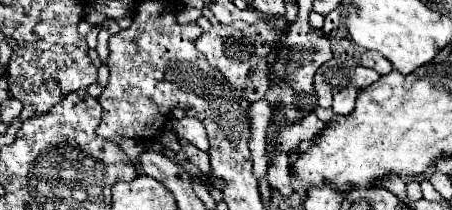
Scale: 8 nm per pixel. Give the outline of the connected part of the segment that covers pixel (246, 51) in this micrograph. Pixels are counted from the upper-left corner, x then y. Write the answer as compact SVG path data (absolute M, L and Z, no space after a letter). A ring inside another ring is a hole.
M231 23L231 25L215 25L211 31L203 33L197 41L195 47L207 57L207 63L217 69L227 83L235 87L235 91L249 103L259 101L265 91L267 91L267 61L269 61L269 51L273 47L277 33L273 27L267 23L257 23L257 25L243 25L243 23Z

